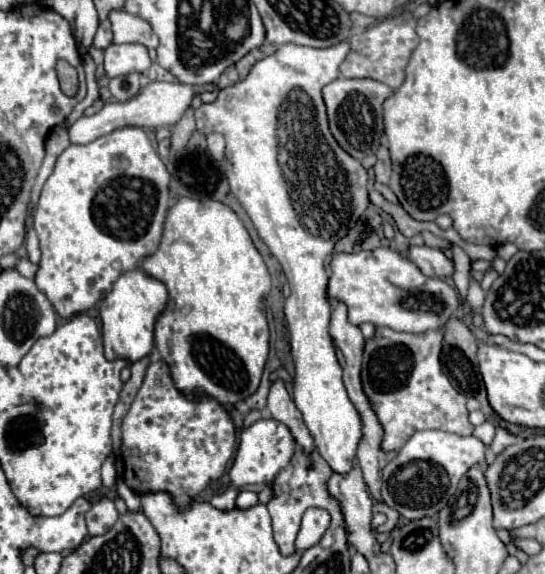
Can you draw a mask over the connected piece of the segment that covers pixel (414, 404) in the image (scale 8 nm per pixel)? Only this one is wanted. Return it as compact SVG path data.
M376 328L374 336L366 340L360 378L364 394L384 428L380 444L384 452L398 452L414 432L426 428L454 432L460 436L470 436L474 432L474 426L468 420L464 394L456 392L448 376L442 374L442 340L442 330L404 334L390 328Z

